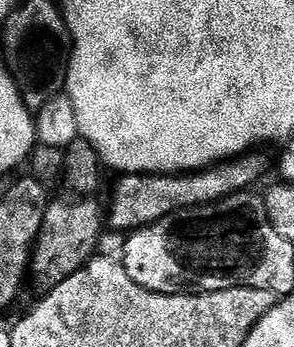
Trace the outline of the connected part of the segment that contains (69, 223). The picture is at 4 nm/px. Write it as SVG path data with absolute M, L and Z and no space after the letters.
M69 197L50 202L43 217L43 225L37 234L37 243L33 247L31 264L31 283L44 293L55 289L71 273L79 273L83 265L98 254L97 242L101 239L101 230L106 230L107 215L93 197Z

